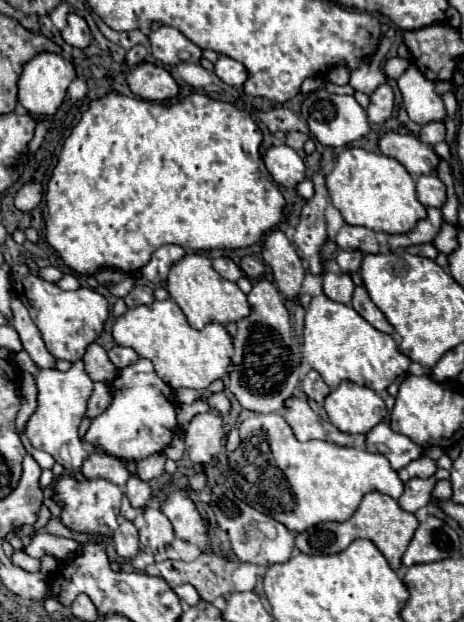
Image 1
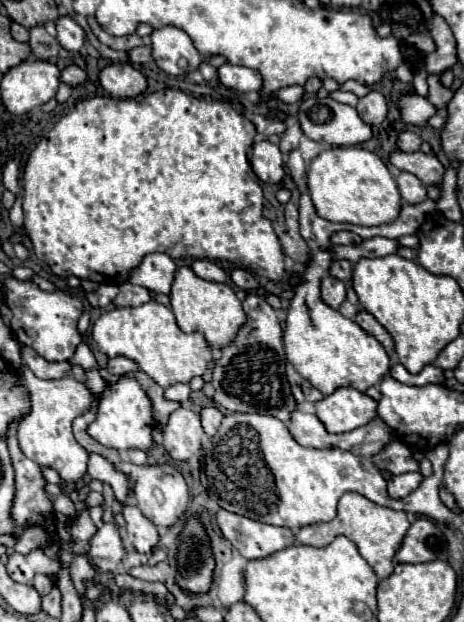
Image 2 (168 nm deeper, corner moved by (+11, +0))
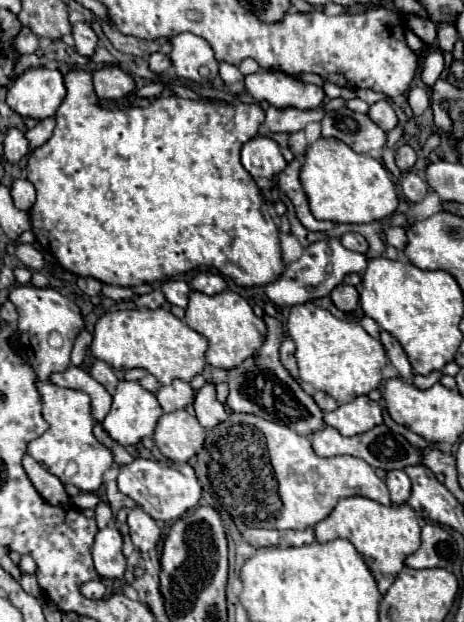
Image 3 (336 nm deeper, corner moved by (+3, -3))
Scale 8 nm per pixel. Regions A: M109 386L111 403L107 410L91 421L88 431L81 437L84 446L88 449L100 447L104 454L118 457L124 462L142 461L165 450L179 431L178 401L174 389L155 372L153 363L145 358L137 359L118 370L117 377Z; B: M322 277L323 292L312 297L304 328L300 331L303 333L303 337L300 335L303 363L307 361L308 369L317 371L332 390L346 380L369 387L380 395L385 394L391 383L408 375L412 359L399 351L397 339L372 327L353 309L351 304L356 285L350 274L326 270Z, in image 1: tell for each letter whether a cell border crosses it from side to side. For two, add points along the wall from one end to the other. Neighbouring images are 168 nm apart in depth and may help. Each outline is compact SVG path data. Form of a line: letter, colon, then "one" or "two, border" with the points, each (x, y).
A: one
B: two, border (322, 294), (336, 302), (350, 305)

